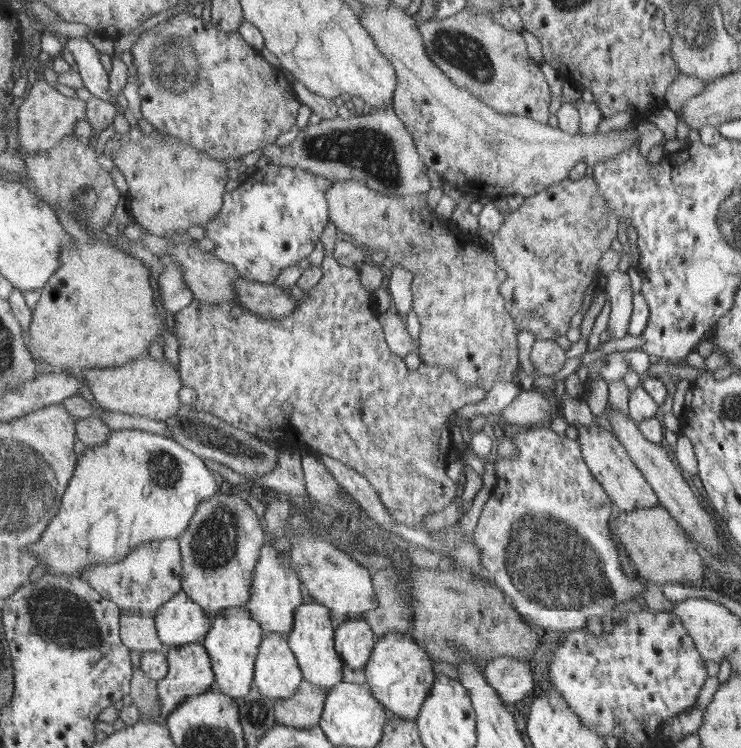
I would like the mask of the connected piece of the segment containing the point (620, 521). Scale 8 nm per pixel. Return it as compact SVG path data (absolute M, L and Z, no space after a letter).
M661 504L656 507L637 509L627 512L616 509L609 520L613 540L619 541L629 555L631 563L637 567L639 576L657 583L665 582L693 583L705 576L705 560L687 537L682 525Z

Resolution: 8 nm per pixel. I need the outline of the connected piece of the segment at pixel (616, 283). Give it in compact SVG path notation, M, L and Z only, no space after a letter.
M618 268L607 275L605 292L612 310L609 318L611 339L625 339L628 336L628 327L633 315L633 284L627 271Z

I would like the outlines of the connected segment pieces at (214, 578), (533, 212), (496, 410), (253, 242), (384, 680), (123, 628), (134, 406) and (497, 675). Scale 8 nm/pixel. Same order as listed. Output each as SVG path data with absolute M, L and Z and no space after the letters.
M229 488L219 490L213 497L199 503L195 517L179 541L183 554L182 588L212 620L227 608L248 604L261 547L268 537L259 514L247 500Z
M585 176L578 181L555 183L541 193L526 197L520 207L509 211L505 223L489 240L497 264L507 270L509 277L501 287L507 300L507 310L520 330L528 331L536 340L554 341L570 330L571 318L581 310L585 290L595 284L600 275L599 262L611 248L619 232L619 217L607 205L595 177Z
M497 380L492 386L492 390L486 392L483 402L463 406L461 410L458 410L458 416L472 420L479 415L499 416L515 401L515 398L519 397L521 392L523 391L515 381Z
M267 163L259 170L252 170L234 191L225 193L221 212L205 226L204 236L215 243L213 252L219 259L233 264L243 277L261 283L274 283L283 269L299 264L315 250L315 244L330 220L327 193L333 180L325 179L303 168Z
M393 632L381 637L363 672L373 689L373 695L389 710L390 715L413 720L421 712L436 681L431 655L415 641L412 632Z
M123 612L120 618L120 634L125 646L138 652L167 650L155 630L153 618Z
M151 354L119 367L81 370L94 398L106 410L146 416L164 422L181 410L180 393L184 390L180 370L167 358L157 360Z
M511 655L488 661L484 673L489 685L497 690L499 697L510 707L529 696L535 686L529 661Z

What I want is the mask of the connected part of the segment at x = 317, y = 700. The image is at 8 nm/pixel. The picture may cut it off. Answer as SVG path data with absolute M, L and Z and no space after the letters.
M303 681L297 693L275 701L275 723L295 727L319 725L328 694L325 687Z

